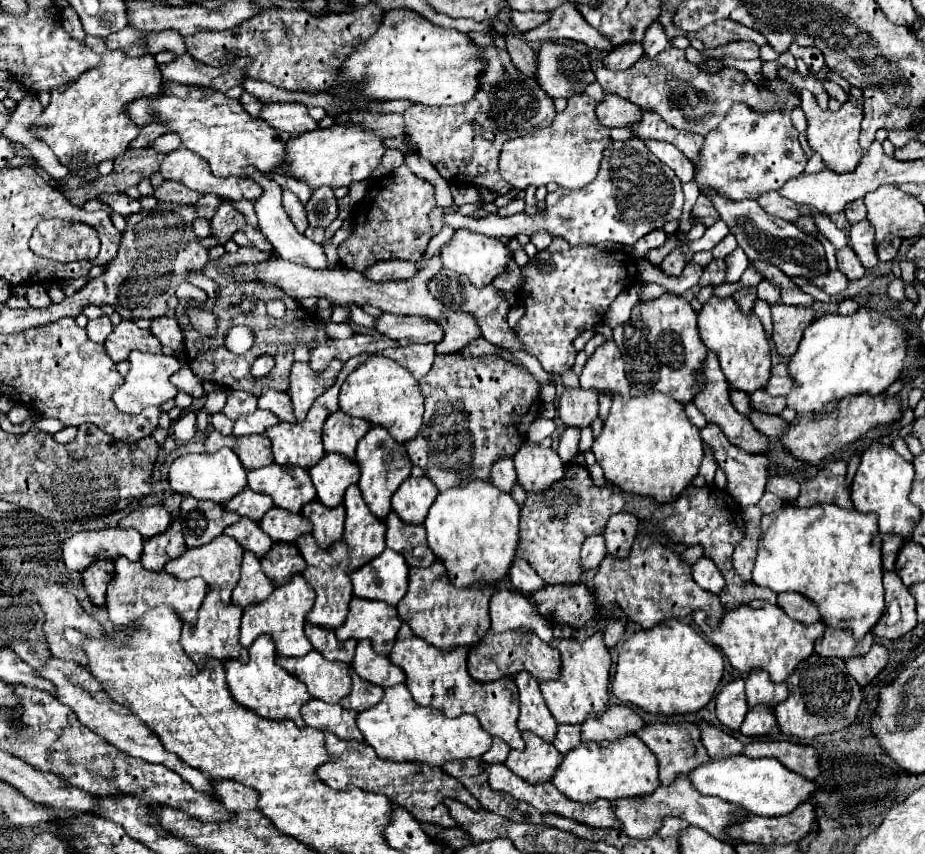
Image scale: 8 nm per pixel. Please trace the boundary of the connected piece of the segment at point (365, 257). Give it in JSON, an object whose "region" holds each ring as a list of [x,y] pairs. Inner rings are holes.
{"region":[[[406,164],[392,170],[372,190],[372,198],[364,210],[364,222],[356,222],[352,236],[338,246],[340,264],[352,270],[364,270],[376,260],[410,260],[416,262],[432,236],[428,214],[436,206],[434,188],[418,178]]]}

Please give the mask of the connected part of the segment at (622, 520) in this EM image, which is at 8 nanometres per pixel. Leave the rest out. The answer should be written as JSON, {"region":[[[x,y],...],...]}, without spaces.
{"region":[[[618,512],[618,514],[610,516],[606,530],[604,530],[608,554],[626,558],[632,548],[636,532],[638,532],[638,520],[630,512]]]}

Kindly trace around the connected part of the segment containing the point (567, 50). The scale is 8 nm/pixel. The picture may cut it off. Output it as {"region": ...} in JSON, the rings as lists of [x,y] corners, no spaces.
{"region":[[[542,42],[536,50],[536,82],[550,98],[570,98],[596,82],[590,60],[576,48]]]}

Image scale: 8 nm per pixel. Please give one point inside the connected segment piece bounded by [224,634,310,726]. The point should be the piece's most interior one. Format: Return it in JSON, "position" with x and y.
{"position":[261,685]}

